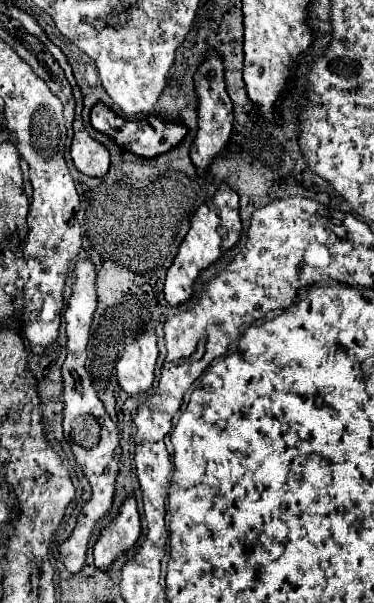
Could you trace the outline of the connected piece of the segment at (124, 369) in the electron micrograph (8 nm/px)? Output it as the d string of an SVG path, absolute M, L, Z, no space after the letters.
M153 331L139 335L117 363L117 379L125 393L145 393L155 379L155 363L159 357L157 337Z

